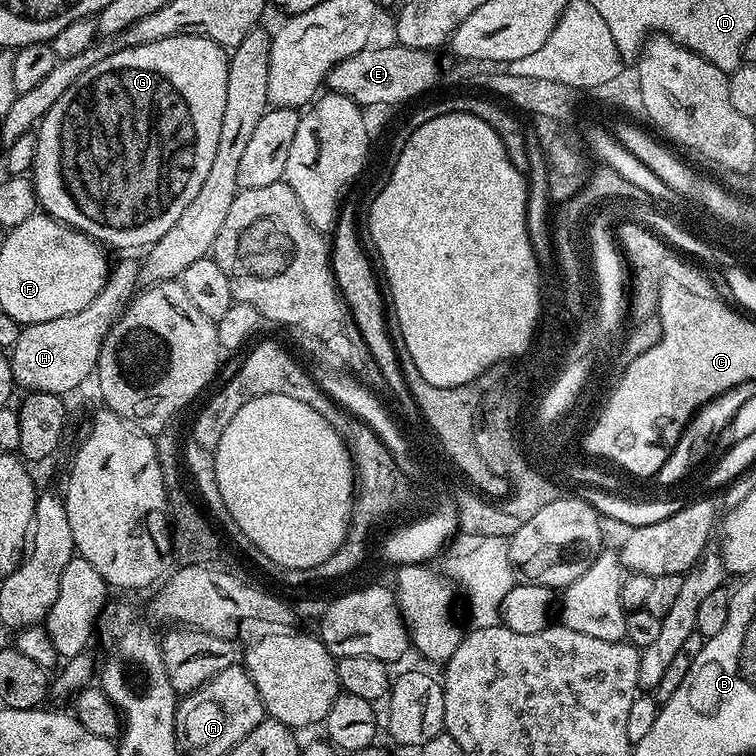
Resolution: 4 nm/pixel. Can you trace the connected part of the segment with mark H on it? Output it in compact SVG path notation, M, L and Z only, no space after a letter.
M120 260L111 265L106 286L80 312L66 314L62 318L50 318L50 322L34 322L21 327L18 340L10 349L12 379L28 392L49 392L63 397L79 384L84 384L96 371L100 347L106 334L116 323L126 303L138 286L140 264L132 260Z

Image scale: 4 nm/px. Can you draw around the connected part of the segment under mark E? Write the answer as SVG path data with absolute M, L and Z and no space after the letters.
M369 46L364 48L358 54L354 54L350 58L346 58L342 62L338 62L338 66L334 66L334 70L330 70L328 72L328 78L326 81L327 87L331 89L331 91L337 92L338 94L342 94L346 98L350 98L356 104L361 106L369 106L368 104L404 104L407 100L415 101L417 98L415 96L420 96L423 92L428 92L432 87L435 86L436 83L441 82L442 80L442 68L440 72L440 64L436 61L437 53L435 51L429 50L427 48L402 48L399 46L391 46L392 48L375 48L375 46Z

